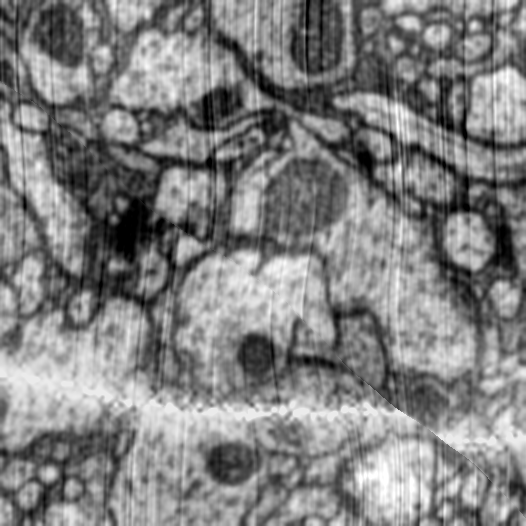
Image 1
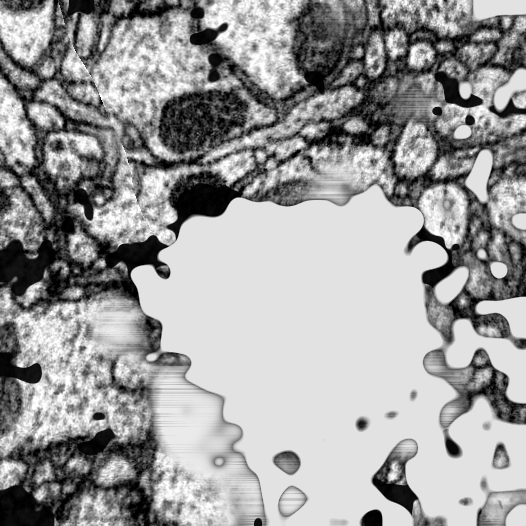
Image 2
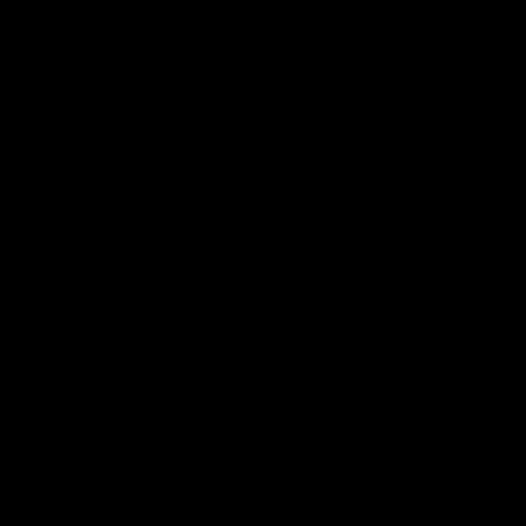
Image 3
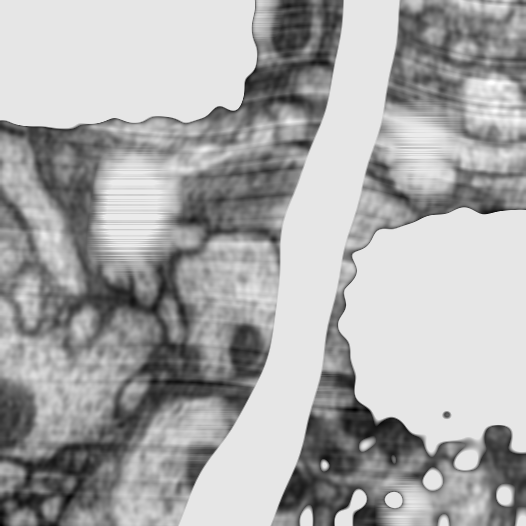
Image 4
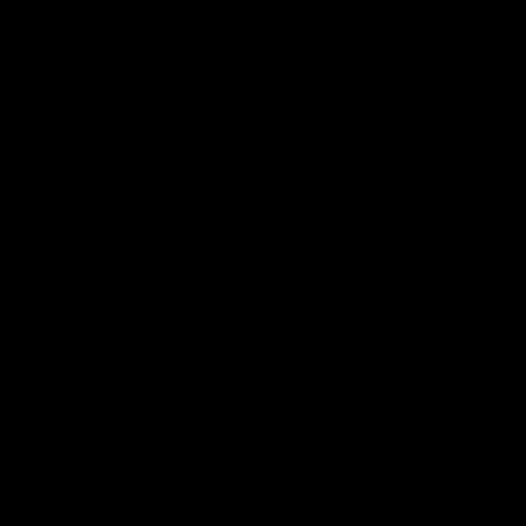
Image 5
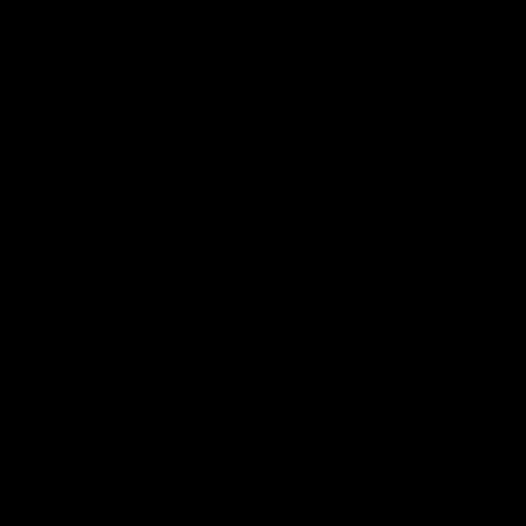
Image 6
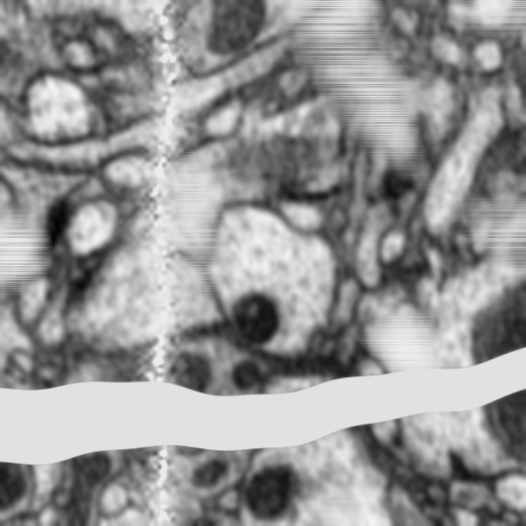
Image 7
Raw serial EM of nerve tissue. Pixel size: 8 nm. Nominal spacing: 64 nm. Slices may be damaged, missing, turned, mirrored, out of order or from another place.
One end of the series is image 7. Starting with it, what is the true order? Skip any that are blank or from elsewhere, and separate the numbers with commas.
7, 4, 1, 2

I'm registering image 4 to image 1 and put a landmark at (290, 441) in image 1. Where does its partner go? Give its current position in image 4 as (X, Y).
(335, 471)

